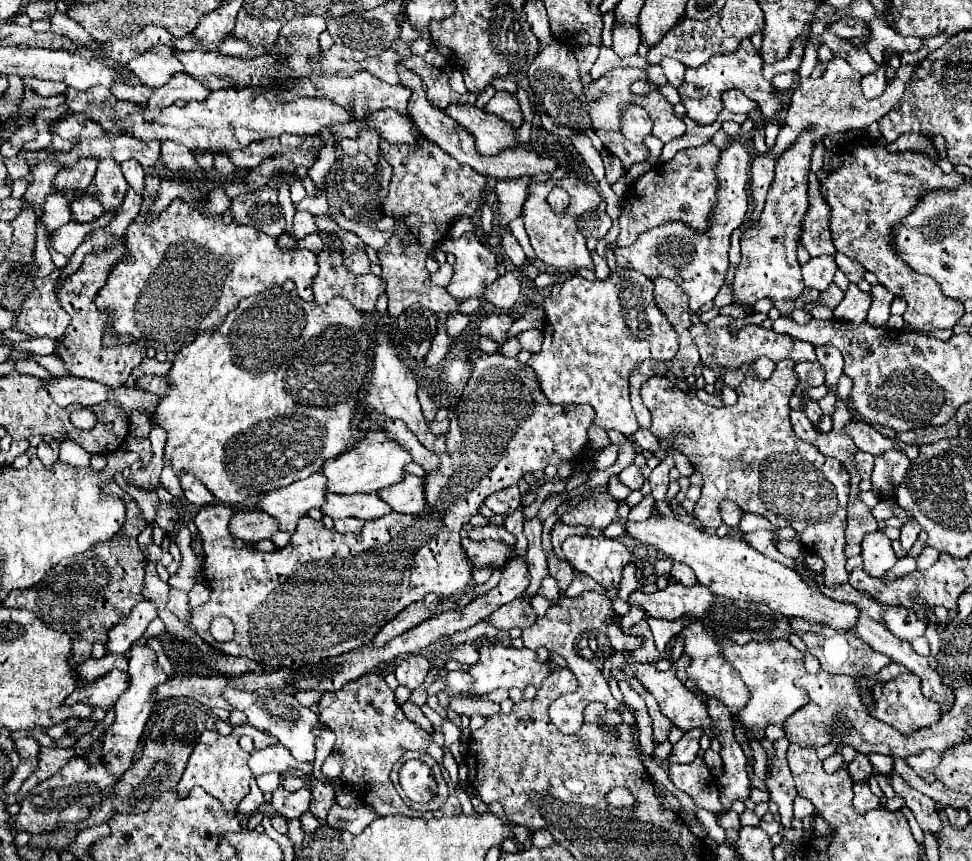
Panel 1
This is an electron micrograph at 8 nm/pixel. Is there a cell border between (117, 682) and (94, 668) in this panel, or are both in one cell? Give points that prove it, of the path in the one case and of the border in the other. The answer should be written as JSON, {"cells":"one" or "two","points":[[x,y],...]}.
{"cells":"two","points":[[79,685],[83,686],[87,683],[92,683],[99,679],[99,677],[110,673],[113,669],[128,672]]}

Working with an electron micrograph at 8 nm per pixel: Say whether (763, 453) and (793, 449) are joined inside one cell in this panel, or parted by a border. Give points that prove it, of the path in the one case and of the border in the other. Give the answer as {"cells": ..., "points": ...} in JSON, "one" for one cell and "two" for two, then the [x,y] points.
{"cells":"one","points":[[778,447]]}

